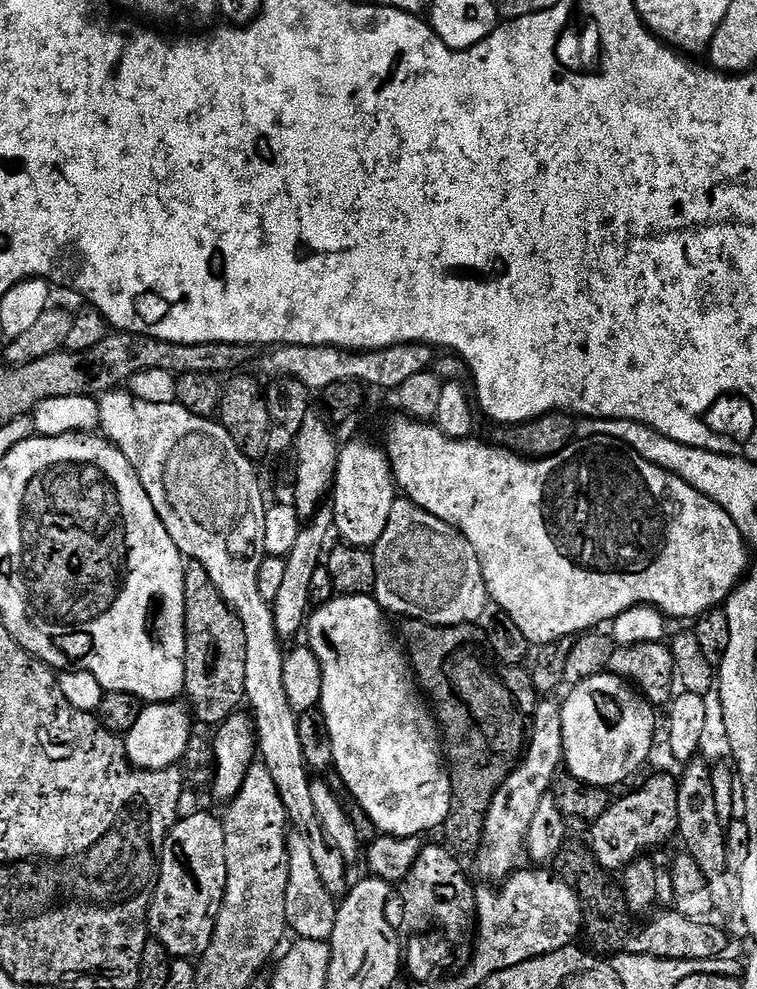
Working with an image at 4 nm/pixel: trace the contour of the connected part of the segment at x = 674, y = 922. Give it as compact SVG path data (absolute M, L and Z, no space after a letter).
M586 854L581 860L568 860L564 864L570 879L576 883L575 891L583 905L583 927L588 930L588 936L595 951L607 954L628 953L630 955L657 956L667 962L681 962L684 960L714 959L723 957L729 950L728 936L720 928L698 920L687 920L681 912L669 910L660 912L645 928L636 928L628 932L630 913L625 907L621 889L616 888L607 880L596 860Z

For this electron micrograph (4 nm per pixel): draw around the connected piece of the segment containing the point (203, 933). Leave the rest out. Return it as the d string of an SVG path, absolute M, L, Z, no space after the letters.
M168 856L158 868L154 887L148 902L146 927L151 939L168 953L169 957L199 957L210 946L216 915L224 901L226 886L226 864L220 860L204 860L196 868L196 876L188 872L188 856Z

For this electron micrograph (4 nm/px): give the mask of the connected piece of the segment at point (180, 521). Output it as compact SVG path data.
M128 390L105 392L98 401L99 431L105 432L103 435L106 437L107 443L124 455L126 462L135 472L142 490L150 498L156 516L160 519L160 525L166 530L168 541L175 546L181 557L188 559L189 556L192 559L190 561L201 566L207 583L217 589L221 599L232 609L232 613L237 616L238 622L241 623L241 630L245 632L246 640L245 690L247 695L250 700L256 704L261 704L264 708L274 707L276 699L279 698L280 700L284 696L283 664L285 653L280 652L282 641L276 634L274 618L272 617L272 604L269 601L264 601L264 596L260 593L262 576L246 576L246 574L262 574L262 572L246 570L244 564L226 556L226 548L224 548L222 538L210 540L208 534L202 530L204 506L206 504L214 506L214 502L226 502L234 484L241 484L238 482L238 477L242 475L241 469L236 469L232 465L233 453L230 451L225 437L218 434L217 425L211 419L196 417L178 403L148 404L145 400L140 400L137 396L132 395Z

